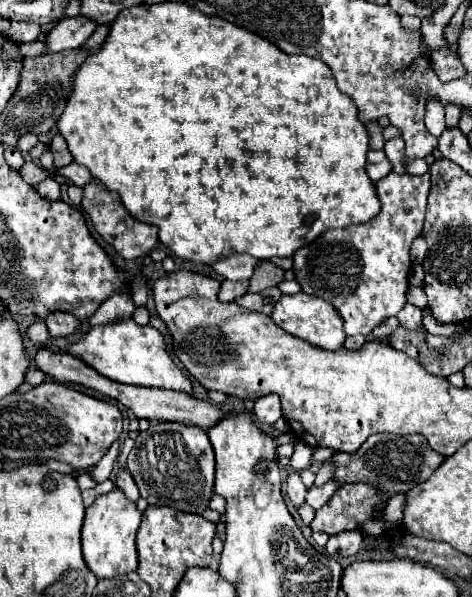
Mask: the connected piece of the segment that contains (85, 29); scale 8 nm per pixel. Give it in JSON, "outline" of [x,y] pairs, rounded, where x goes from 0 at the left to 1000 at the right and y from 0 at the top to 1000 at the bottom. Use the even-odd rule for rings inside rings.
{"outline":[[[169,28],[131,32],[102,55],[93,72],[110,89],[123,89],[136,82],[165,82],[199,55],[199,49],[203,49],[203,39],[186,39],[186,32],[169,32]]]}

